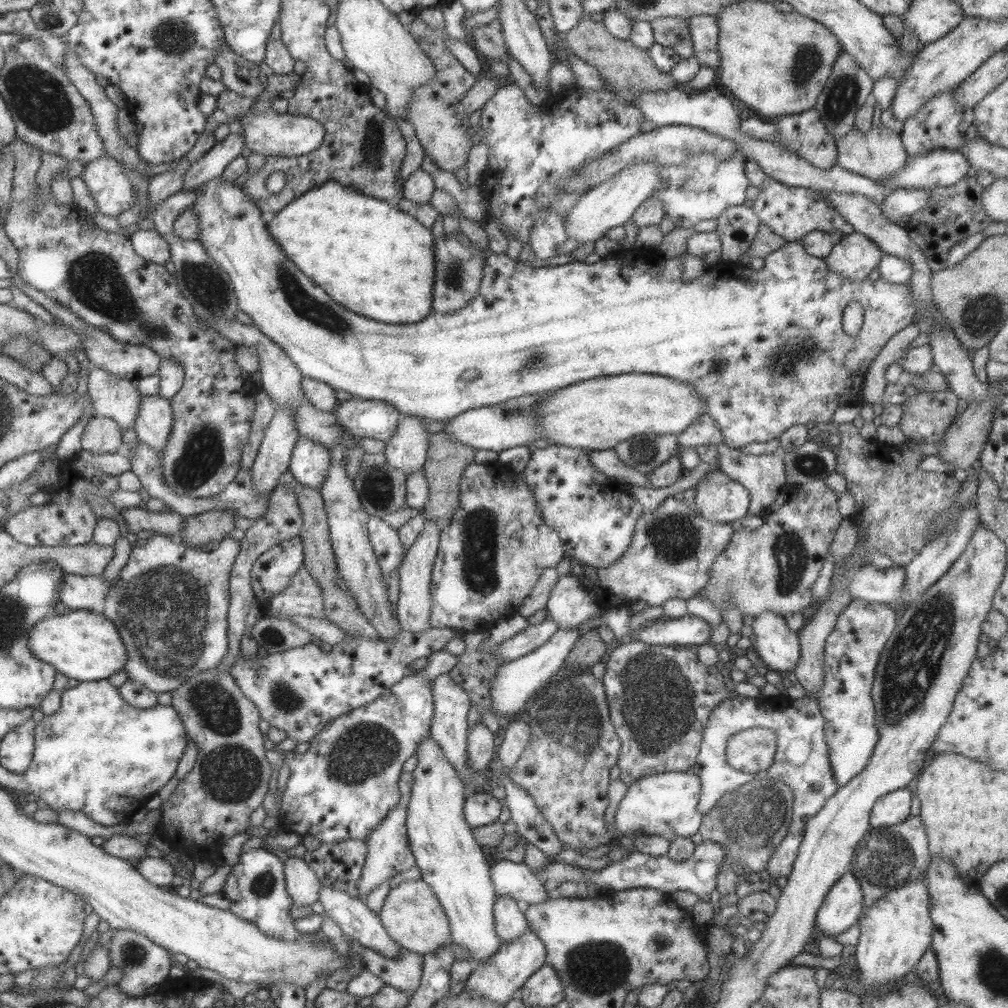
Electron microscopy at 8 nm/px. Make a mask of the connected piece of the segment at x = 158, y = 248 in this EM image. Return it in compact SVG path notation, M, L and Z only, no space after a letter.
M137 228L129 237L133 252L137 256L162 265L170 260L167 243L154 228L148 230Z

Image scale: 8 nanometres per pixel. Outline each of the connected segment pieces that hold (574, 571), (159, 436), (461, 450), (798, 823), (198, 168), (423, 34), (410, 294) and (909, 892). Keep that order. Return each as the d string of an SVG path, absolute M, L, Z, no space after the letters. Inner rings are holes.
M667 497L653 512L643 512L633 528L633 537L629 547L623 552L615 564L609 564L602 569L593 569L579 564L573 558L569 559L569 571L581 585L595 591L596 601L600 610L608 607L629 606L631 603L644 600L648 606L661 606L668 598L686 600L695 596L699 589L706 585L708 571L713 560L727 548L733 534L735 524L709 523L685 502L676 497Z
M141 395L132 422L137 440L159 452L166 443L173 417L170 400L157 396Z
M444 432L429 433L427 440L428 447L422 471L425 481L427 481L429 494L427 503L422 508L422 514L426 521L435 521L437 525L443 528L454 510L457 509L457 496L461 487L465 484L463 473L467 471L468 464L474 461L475 449L460 442L449 440Z
M738 694L737 699L726 698L713 708L702 732L700 747L695 763L690 772L699 777L699 798L695 809L702 815L707 813L722 797L723 793L739 789L742 784L758 777L777 777L785 783L792 794L792 815L787 834L781 839L766 862L766 870L772 878L787 876L792 869L806 820L813 816L823 803L837 790L829 765L828 750L823 734L824 720L818 702L801 697L797 700L787 694L771 697L746 698ZM752 727L763 727L774 732L777 738L773 763L767 771L743 773L734 770L725 761L725 747L733 734L748 733Z
M233 120L228 125L230 128L229 135L211 146L201 158L192 162L182 174L183 192L196 190L200 184L218 178L231 160L241 155L245 143L243 143L241 133L238 131L238 121Z
M419 18L413 19L409 28L410 36L417 42L417 46L433 64L435 77L427 85L415 89L408 102L407 120L413 125L415 136L419 145L437 166L439 170L445 172L455 172L457 168L466 166L467 155L475 141L466 128L461 125L460 119L454 115L454 108L461 95L473 87L477 77L470 74L459 64L445 46L445 33L433 32L427 24Z
M327 181L318 187L310 188L307 192L298 196L295 200L286 204L280 211L277 211L271 220L266 222L268 233L272 239L281 247L285 256L297 267L307 278L311 278L314 284L321 286L327 296L344 306L347 310L361 316L369 317L387 324L411 324L418 323L423 317L432 311L432 291L433 291L433 253L431 228L422 226L412 216L406 212L401 212L392 202L377 200L372 196L360 193L355 189L343 186L335 181Z
M921 874L916 880L911 880L878 898L859 920L860 935L855 945L854 956L855 965L859 971L859 984L866 992L879 993L886 982L905 977L917 965L921 955L930 948L933 925L928 913L928 900L927 887L924 885L924 878Z

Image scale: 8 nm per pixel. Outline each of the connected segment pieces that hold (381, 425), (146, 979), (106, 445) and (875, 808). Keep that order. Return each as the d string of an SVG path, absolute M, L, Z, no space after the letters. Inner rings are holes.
M351 398L337 402L333 410L337 424L356 439L372 438L386 443L401 414L385 402Z
M115 929L105 945L108 950L109 967L115 966L123 973L115 985L123 995L130 998L143 997L153 984L160 984L168 979L169 969L174 964L172 954L145 936L130 930Z
M92 416L80 436L80 448L92 454L115 453L122 450L122 431L112 418Z
M903 787L877 798L868 814L870 826L884 828L903 822L909 817L912 795L909 789Z

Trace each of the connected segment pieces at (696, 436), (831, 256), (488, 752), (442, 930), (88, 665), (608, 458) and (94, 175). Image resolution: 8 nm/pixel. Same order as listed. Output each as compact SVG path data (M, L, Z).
M707 414L693 419L681 432L676 434L680 449L693 448L697 445L714 445L722 442L719 425Z
M851 232L834 243L824 261L833 274L849 281L861 281L878 265L882 255L872 240Z
M484 727L469 728L466 734L467 768L477 775L487 767L493 758L495 734Z
M421 879L400 882L390 888L376 911L387 934L404 950L425 955L450 940L450 924L435 893Z
M65 608L61 614L52 614L47 616L41 622L37 622L29 630L27 646L32 655L45 664L50 664L55 672L73 678L78 682L98 681L106 679L108 676L122 669L126 659L124 644L117 635L117 629L113 623L103 617L102 613L91 613L88 610Z
M613 449L594 450L588 452L589 462L597 472L602 472L627 486L634 485L640 488L651 488L647 483L647 473L637 472L630 466L623 464L617 458Z
M109 156L84 164L80 173L96 210L116 217L134 203L134 191L128 176L118 160Z

